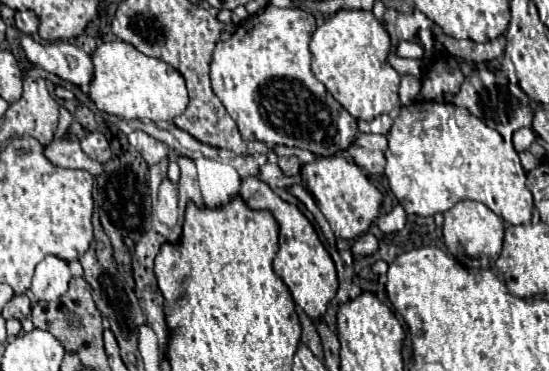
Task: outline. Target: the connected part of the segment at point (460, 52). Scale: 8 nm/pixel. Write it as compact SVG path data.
M445 34L436 35L447 53L455 58L462 58L471 64L486 63L504 53L506 39L504 35L488 43L474 43L469 39L457 40Z

